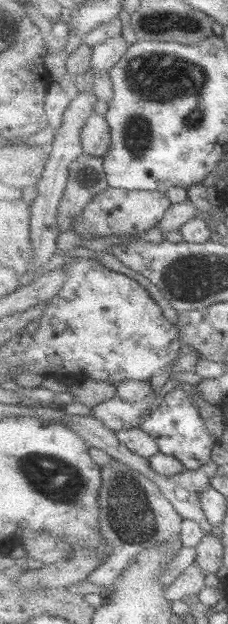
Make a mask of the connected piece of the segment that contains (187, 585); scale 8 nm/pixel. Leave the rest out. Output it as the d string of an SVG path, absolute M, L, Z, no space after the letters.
M197 560L171 585L167 586L167 598L173 601L196 603L197 597L206 587L206 572Z

